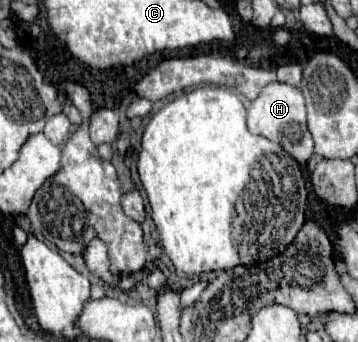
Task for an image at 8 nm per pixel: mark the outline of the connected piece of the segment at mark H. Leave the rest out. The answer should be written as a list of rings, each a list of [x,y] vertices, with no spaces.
[[[268,83],[262,93],[250,103],[248,109],[248,129],[254,135],[262,135],[278,145],[284,147],[288,155],[292,155],[300,165],[308,163],[310,157],[314,155],[314,143],[312,135],[306,127],[306,107],[304,107],[304,97],[298,87],[292,87],[288,83]]]

